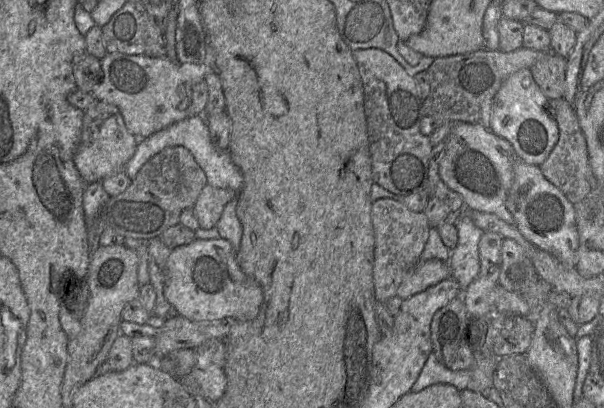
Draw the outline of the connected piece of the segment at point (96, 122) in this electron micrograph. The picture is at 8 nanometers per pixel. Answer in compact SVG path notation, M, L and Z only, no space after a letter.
M97 100L84 110L81 140L74 162L86 184L102 181L123 169L136 151L139 139L127 129L123 116L115 105Z

